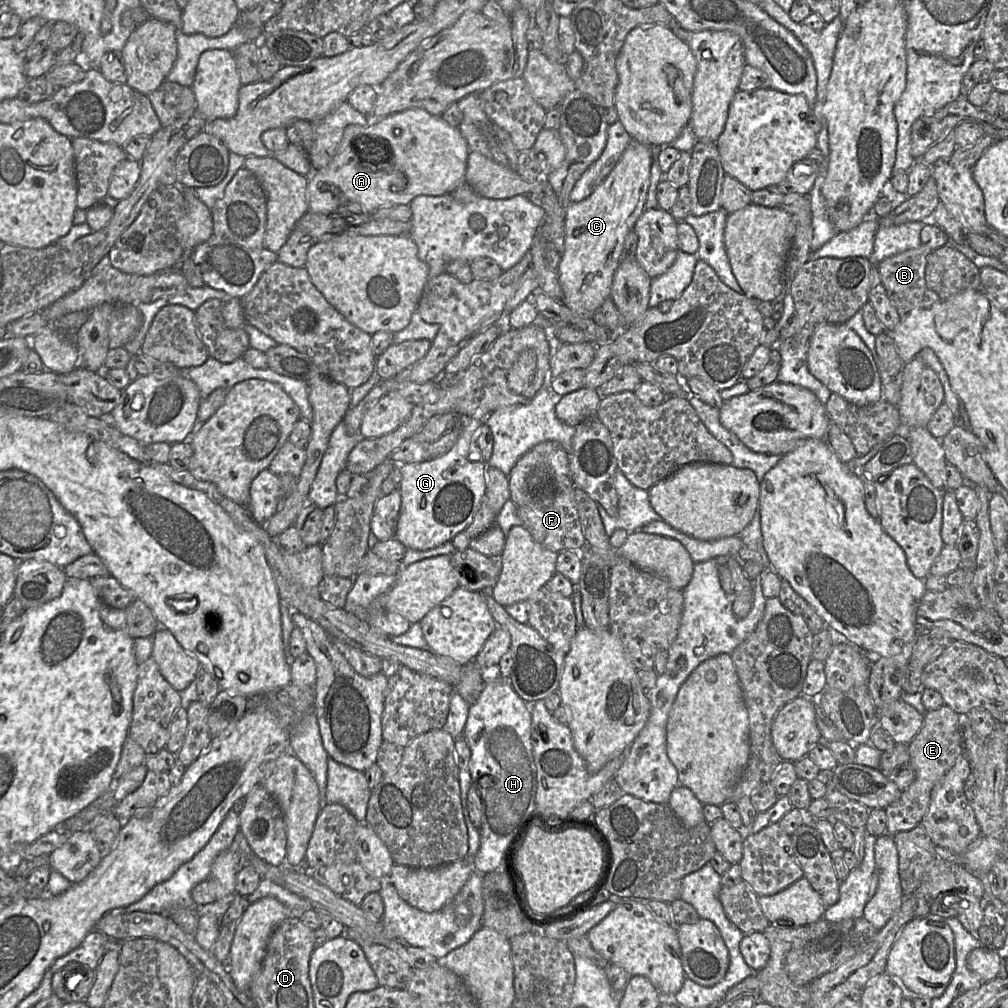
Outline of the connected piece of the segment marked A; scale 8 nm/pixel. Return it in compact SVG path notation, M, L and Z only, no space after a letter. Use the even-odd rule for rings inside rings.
M412 108L407 109L401 112L393 113L382 120L373 123L371 125L361 126L361 125L348 125L346 129L350 127L363 127L364 131L362 133L366 135L371 135L370 137L367 136L361 136L357 138L353 144L349 142L342 141L339 144L339 147L337 149L337 152L331 162L324 168L320 170L310 170L310 175L307 177L308 184L307 184L307 203L308 203L308 210L311 212L316 213L323 213L323 214L331 214L331 213L337 213L337 208L340 207L342 204L346 203L357 203L362 208L363 211L366 212L373 212L379 207L383 206L390 206L390 205L405 205L409 204L415 197L420 195L428 195L428 196L441 196L444 194L450 194L450 192L455 189L461 182L465 181L465 174L466 174L466 161L467 161L467 155L469 153L469 149L466 143L466 140L462 136L460 129L458 127L453 127L449 125L442 116L434 116L427 111L420 109L420 108ZM363 139L376 139L376 141L373 141L371 143L359 143Z

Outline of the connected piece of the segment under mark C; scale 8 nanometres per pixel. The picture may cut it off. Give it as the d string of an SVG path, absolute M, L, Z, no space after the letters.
M630 141L616 166L585 199L565 208L565 249L558 266L562 303L582 318L592 318L611 295L611 286L627 234L645 210L652 148Z

